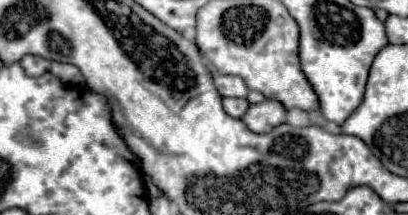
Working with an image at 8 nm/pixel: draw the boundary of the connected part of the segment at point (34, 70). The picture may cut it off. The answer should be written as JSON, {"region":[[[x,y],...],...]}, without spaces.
{"region":[[[25,55],[19,63],[25,69],[25,73],[31,75],[31,77],[39,77],[39,75],[47,73],[49,67],[51,67],[51,61],[43,59],[43,57],[37,57],[37,55]]]}

